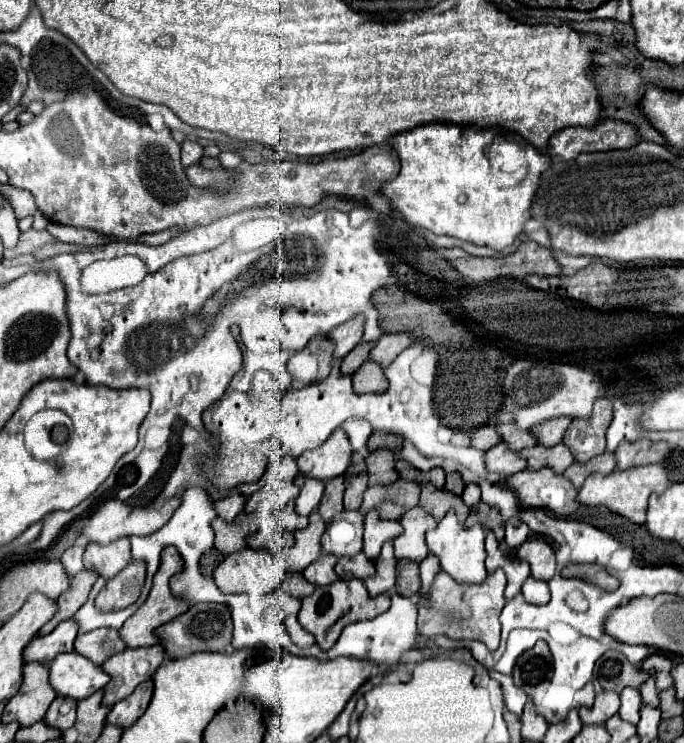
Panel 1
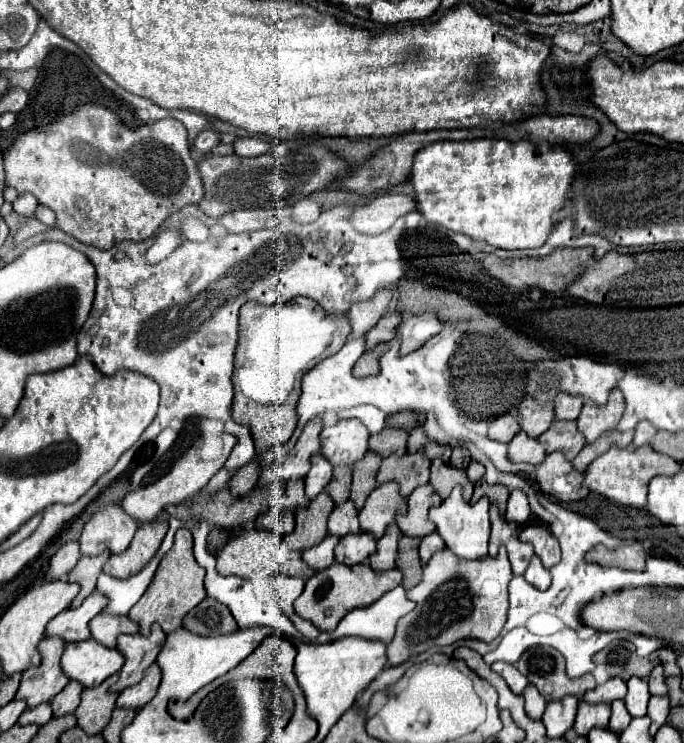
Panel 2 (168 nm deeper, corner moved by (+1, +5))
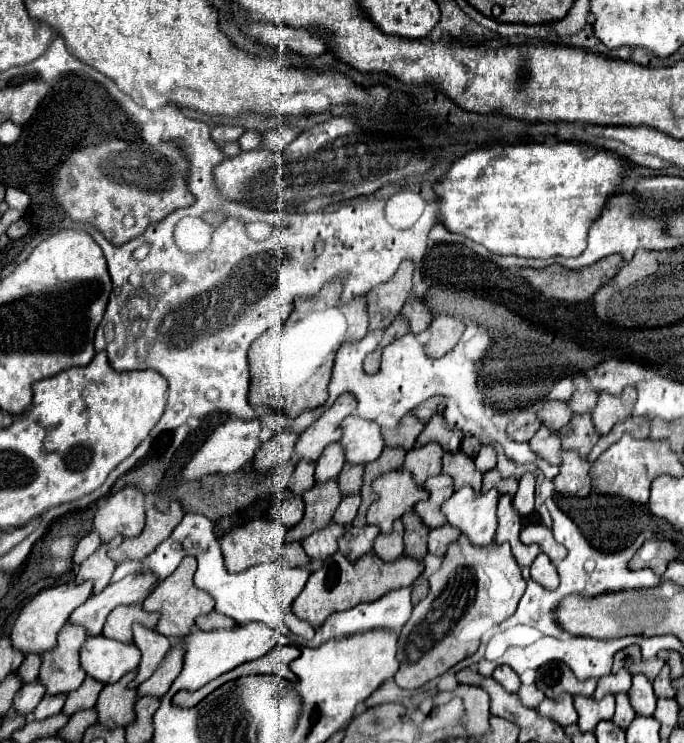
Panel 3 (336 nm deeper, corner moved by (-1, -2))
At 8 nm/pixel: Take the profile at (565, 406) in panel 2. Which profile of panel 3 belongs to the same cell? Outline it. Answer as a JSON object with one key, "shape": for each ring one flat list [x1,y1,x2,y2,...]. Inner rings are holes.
{"shape":[[577,375,577,377,573,379,573,385,575,385,575,393,573,393,571,399,567,401,569,409,571,409,575,415,591,411,591,409,595,407,595,401,597,401,595,389,591,389,591,387,587,385,587,379,585,379,583,375]]}

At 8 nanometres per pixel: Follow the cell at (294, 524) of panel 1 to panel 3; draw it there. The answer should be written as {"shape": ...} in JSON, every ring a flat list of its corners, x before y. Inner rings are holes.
{"shape":[[307,461,297,463,293,471,293,481,291,481,291,495,303,495,307,489,315,485,313,471,315,471,313,463,307,463]]}

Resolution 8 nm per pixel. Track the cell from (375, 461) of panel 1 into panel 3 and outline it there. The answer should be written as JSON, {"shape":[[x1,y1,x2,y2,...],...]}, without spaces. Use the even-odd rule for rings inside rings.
{"shape":[[405,415,395,429,391,429,391,431,383,429,381,435,383,435,383,441,387,447,401,447,401,449,409,451,415,447,415,441,417,441,419,433,423,431,423,427,425,425,417,417]]}

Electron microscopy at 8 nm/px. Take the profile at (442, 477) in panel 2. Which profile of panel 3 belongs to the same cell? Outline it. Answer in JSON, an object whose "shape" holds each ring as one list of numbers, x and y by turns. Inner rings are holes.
{"shape":[[445,453,443,455,443,471,453,479,453,489,461,489,463,485,473,487,475,493,481,491,481,477,483,473,475,471,473,459,463,453]]}

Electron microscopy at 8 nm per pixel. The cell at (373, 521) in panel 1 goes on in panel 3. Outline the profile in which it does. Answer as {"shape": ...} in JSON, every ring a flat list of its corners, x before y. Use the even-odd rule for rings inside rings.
{"shape":[[391,471,381,475,373,483,377,499,367,511,367,525,377,525,381,533,391,533,393,521,405,511,413,509,417,501,423,501,427,493,419,487,407,471]]}

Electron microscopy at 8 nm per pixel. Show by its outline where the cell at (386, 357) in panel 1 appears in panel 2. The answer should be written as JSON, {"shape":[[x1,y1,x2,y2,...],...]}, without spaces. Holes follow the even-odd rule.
{"shape":[[435,314,407,316,397,328,397,336,401,338,401,354,409,354,421,348,427,340,437,336,443,330,443,322]]}

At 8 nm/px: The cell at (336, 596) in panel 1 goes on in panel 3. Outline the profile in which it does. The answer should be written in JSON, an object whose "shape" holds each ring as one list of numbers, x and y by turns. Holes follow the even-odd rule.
{"shape":[[335,553,333,557,323,561,323,567,319,571,309,575,305,589,293,601,293,613,299,619,309,621,313,627,319,627,335,611,347,611,359,603,371,603,389,591,413,585,413,581,421,575,421,571,423,571,423,563,417,559,409,559,405,555,399,557,399,561,383,563,379,561,379,557,369,553,357,559,355,563,351,563,343,559,341,553]]}

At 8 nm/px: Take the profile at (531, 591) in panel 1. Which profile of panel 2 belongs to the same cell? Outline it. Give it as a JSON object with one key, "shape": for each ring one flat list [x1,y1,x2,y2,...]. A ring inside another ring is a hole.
{"shape":[[533,556,529,562,529,568,525,570,525,580,531,582,533,586,537,586,539,590,547,590,547,586,551,584,551,574,549,570,541,564,541,558]]}

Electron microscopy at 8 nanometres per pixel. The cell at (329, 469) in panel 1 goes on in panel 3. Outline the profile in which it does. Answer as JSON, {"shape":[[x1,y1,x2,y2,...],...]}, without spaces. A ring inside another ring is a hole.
{"shape":[[345,417,341,423,343,437,341,447,345,451,345,461,351,465,365,465,375,461,383,451,383,439,379,425,361,417]]}

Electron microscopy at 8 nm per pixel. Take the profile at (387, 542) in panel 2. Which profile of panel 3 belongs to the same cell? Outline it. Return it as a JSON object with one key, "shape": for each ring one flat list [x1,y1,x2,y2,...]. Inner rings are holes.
{"shape":[[397,521,393,525,393,533,379,535,375,539,373,553,385,563,391,563,403,555,403,525,401,525,401,521]]}

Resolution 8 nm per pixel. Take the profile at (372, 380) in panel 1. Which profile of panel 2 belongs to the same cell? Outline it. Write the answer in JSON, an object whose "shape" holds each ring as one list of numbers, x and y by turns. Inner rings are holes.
{"shape":[[377,344,375,348,371,350,365,350,363,356,357,360,355,368,353,368,353,374,355,376,373,376,377,374,379,370,379,358,389,350,389,344]]}

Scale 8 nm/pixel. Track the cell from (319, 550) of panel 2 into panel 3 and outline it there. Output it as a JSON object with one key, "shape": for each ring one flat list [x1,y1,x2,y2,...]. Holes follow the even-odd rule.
{"shape":[[331,523,329,529,323,529,319,533,313,533,311,537,305,537,301,545,311,559,327,559,337,551,337,541,341,535,343,535,343,527]]}

